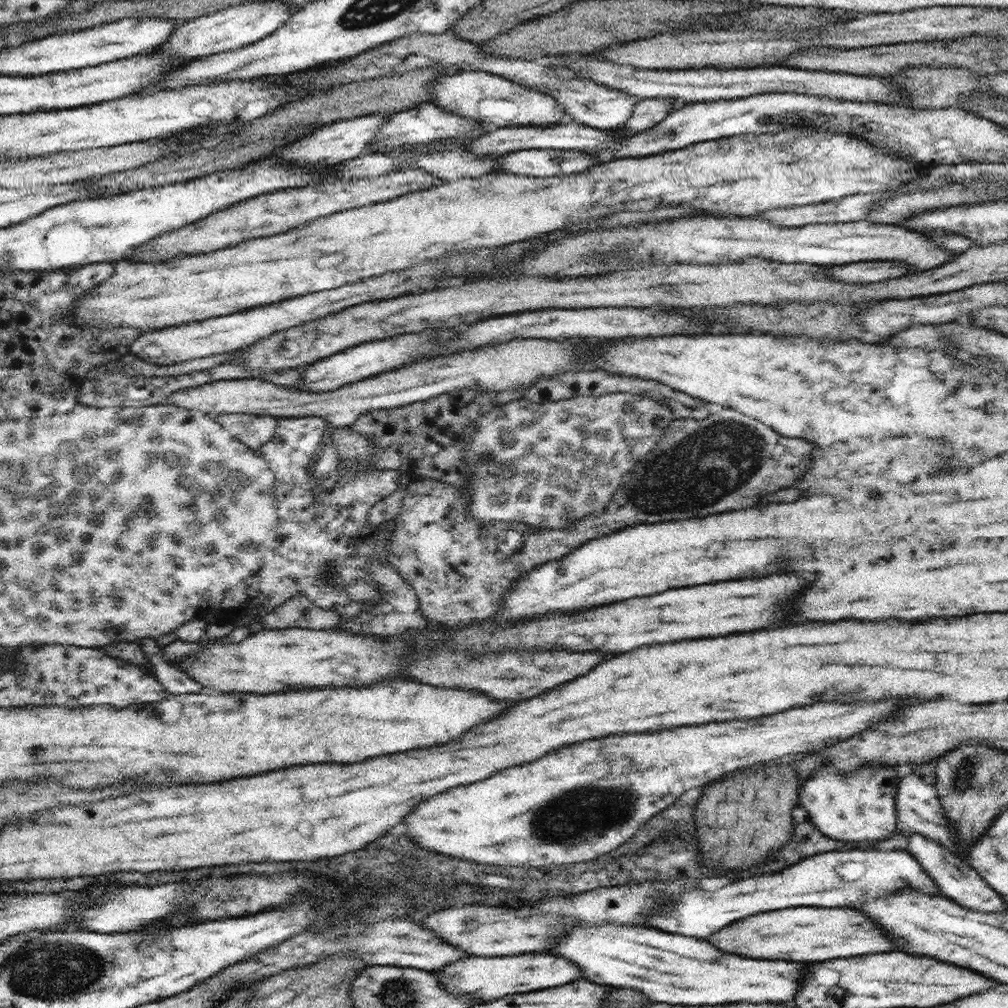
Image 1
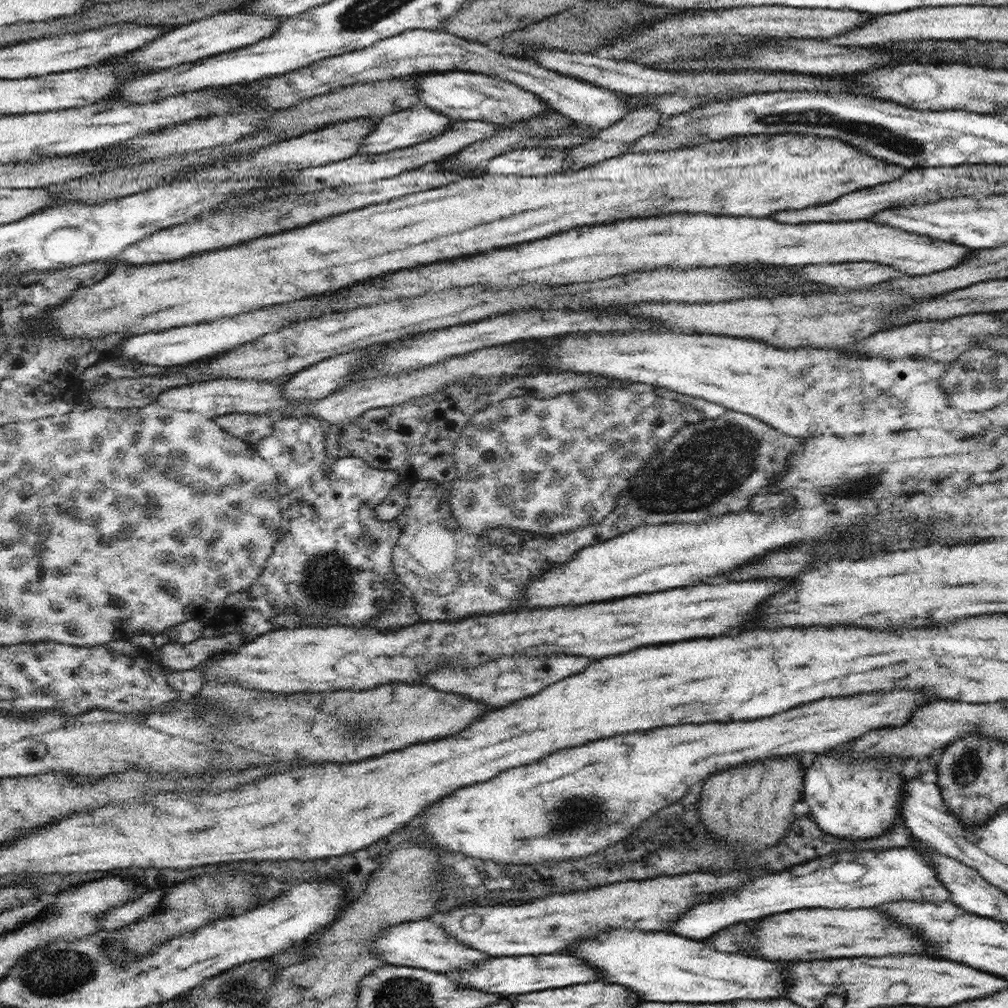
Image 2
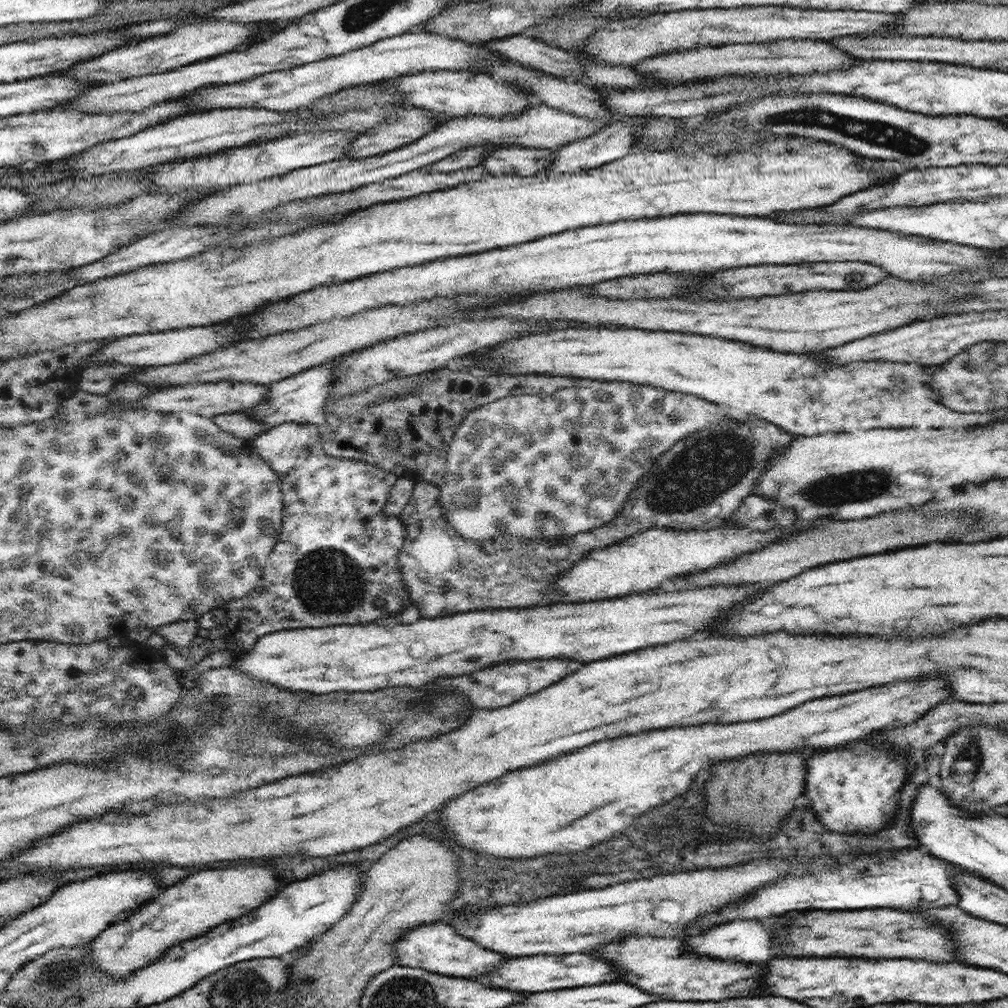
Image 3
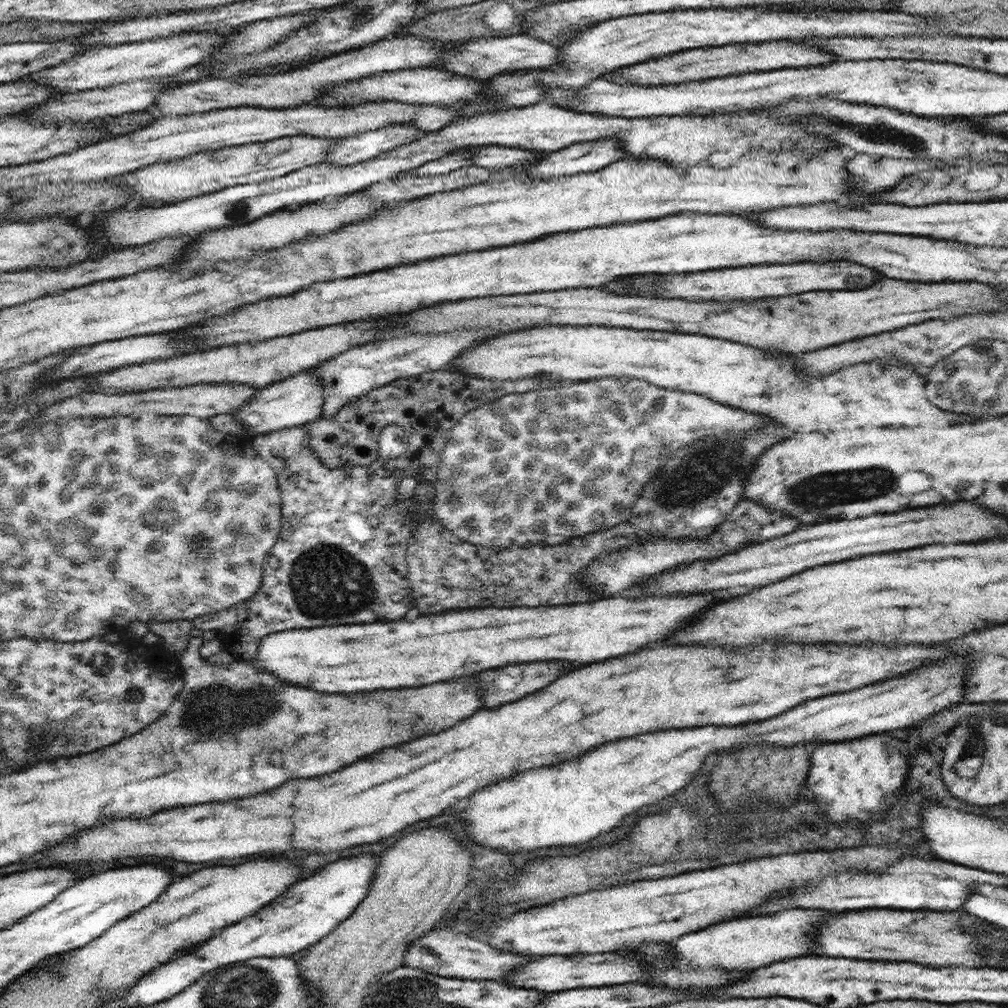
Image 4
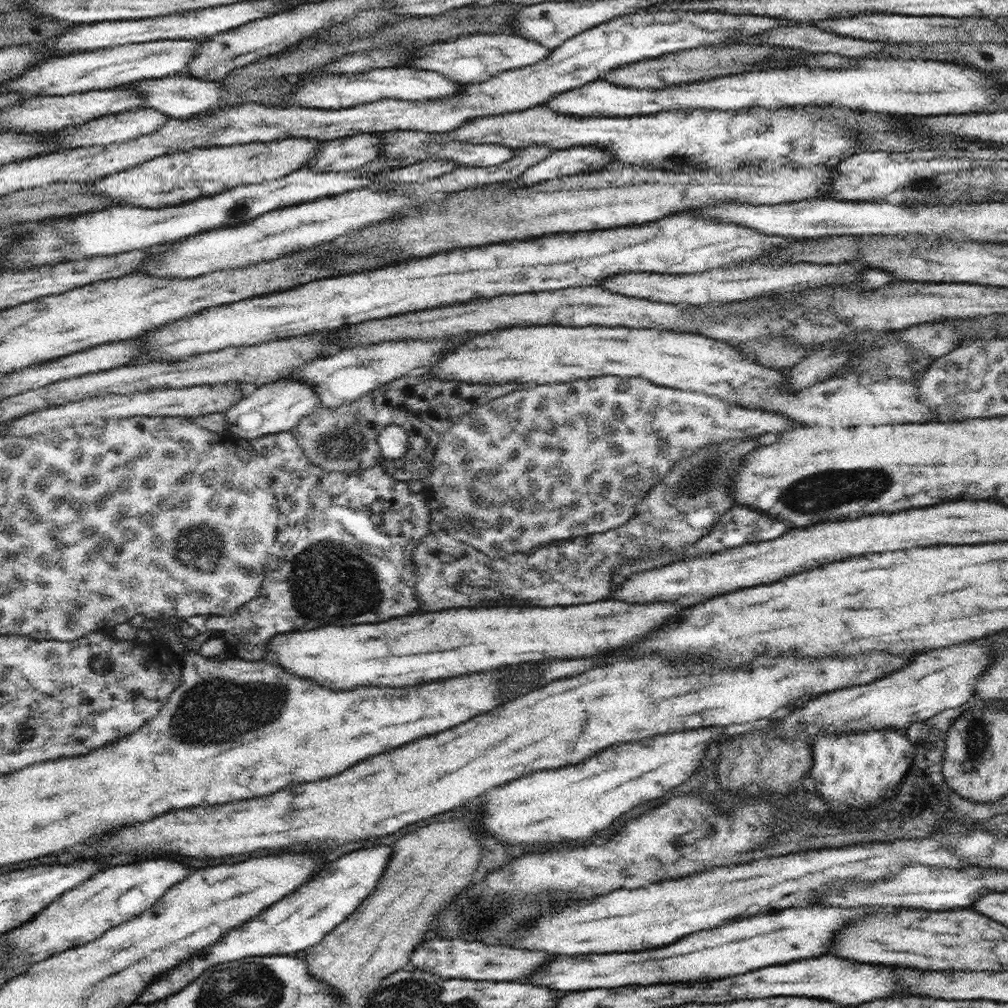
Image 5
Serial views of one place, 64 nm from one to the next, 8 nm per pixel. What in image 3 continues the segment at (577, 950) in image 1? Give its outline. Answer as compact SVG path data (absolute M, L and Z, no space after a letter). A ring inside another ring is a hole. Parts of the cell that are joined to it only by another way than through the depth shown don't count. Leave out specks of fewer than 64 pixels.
M624 938L600 950L610 962L626 968L626 980L648 992L662 994L670 1000L722 1000L734 996L748 996L750 990L762 980L766 966L758 964L730 964L708 960L686 952L678 938Z

